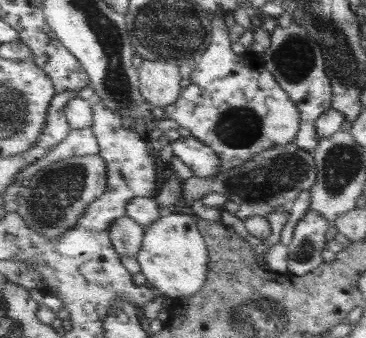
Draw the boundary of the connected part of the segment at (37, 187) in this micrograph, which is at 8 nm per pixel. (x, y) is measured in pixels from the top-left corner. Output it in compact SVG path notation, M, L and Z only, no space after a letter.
M100 154L74 156L54 162L41 169L21 186L17 212L26 224L42 233L48 240L56 240L69 232L81 220L87 207L105 194L108 189L106 160Z

